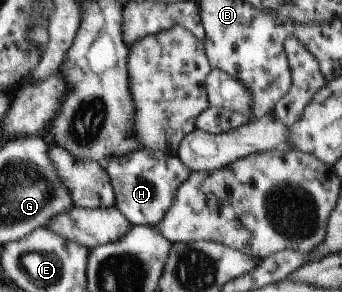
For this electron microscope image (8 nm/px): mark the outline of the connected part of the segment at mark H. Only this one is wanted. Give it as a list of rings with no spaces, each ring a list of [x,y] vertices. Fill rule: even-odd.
[[[141,148],[124,156],[108,158],[103,167],[114,193],[114,206],[131,226],[156,226],[173,201],[179,184],[191,173],[175,153]]]

